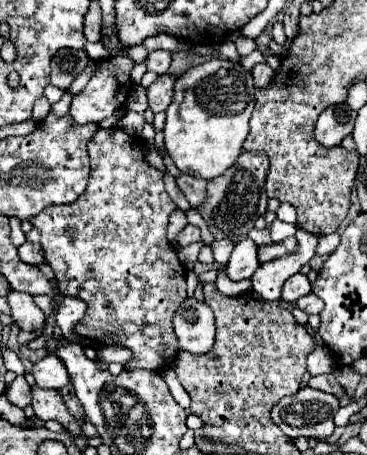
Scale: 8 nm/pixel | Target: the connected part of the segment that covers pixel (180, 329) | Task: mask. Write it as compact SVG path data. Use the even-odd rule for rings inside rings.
M184 299L176 309L172 323L180 351L204 355L214 347L214 315L206 303Z

